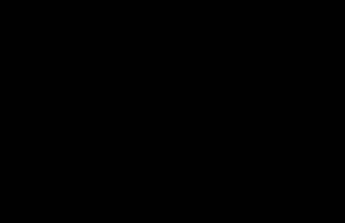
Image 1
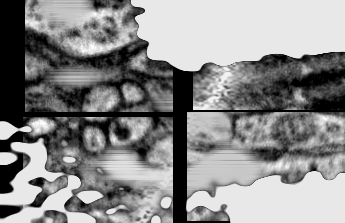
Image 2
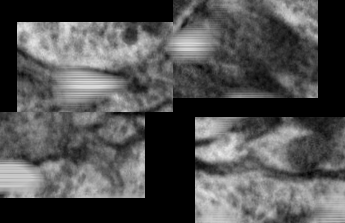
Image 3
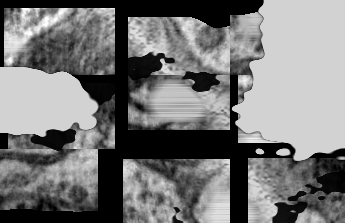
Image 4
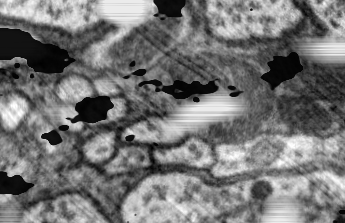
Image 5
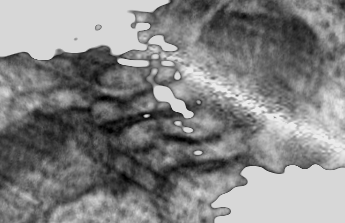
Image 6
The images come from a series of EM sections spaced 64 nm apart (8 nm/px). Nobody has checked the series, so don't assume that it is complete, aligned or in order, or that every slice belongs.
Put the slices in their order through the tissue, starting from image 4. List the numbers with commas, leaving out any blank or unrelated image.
4, 6, 3, 2, 5

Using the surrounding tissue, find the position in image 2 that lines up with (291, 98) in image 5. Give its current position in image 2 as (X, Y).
(319, 80)

